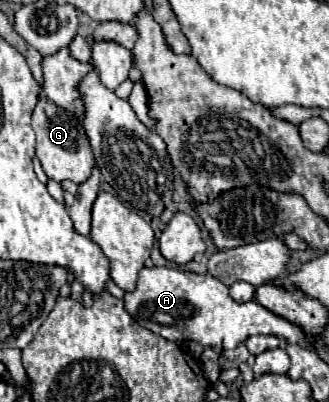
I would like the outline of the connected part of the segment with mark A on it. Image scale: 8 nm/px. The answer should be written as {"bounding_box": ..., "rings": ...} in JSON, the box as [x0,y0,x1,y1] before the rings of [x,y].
{"bounding_box":[123,267,311,349],"rings":[[[143,267],[139,271],[137,287],[123,297],[125,311],[145,329],[165,337],[167,341],[183,343],[197,341],[213,349],[235,349],[251,335],[275,335],[287,343],[297,343],[309,347],[311,339],[305,333],[285,321],[283,317],[273,315],[257,301],[237,303],[229,297],[227,285],[217,281],[213,275],[199,275],[169,267]]]}

